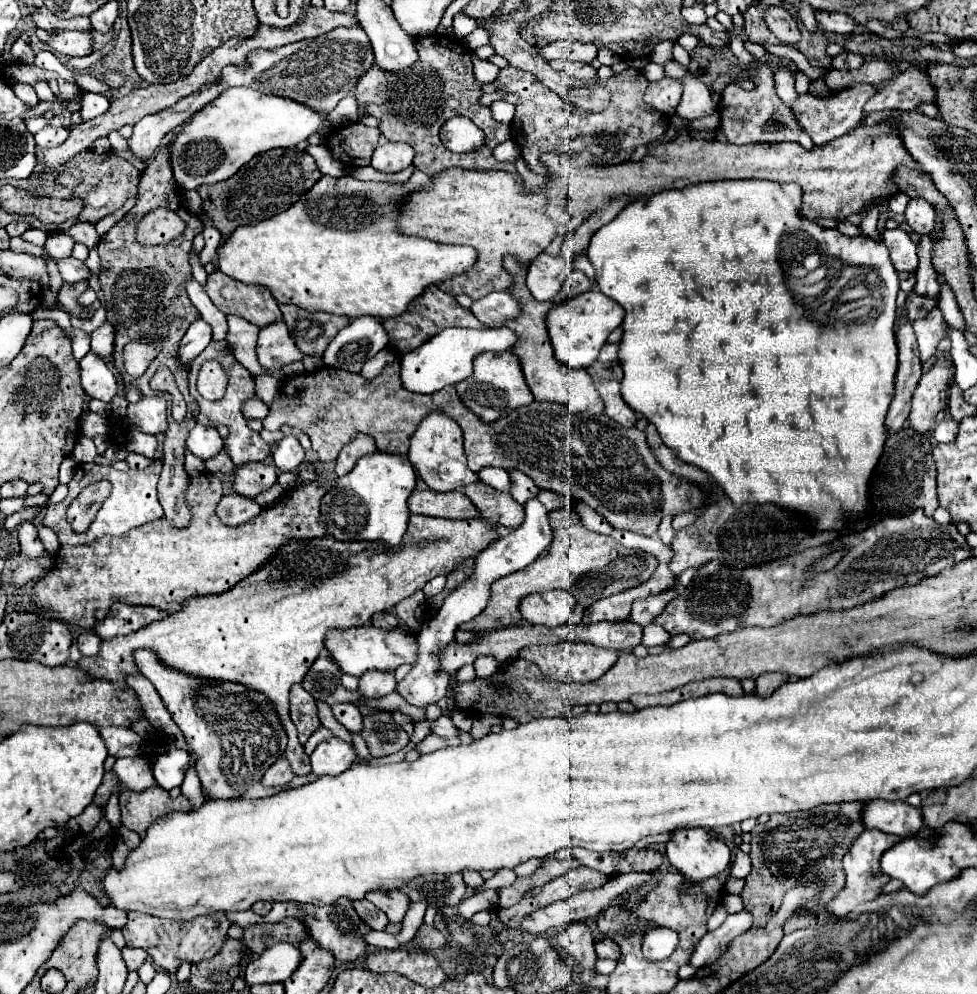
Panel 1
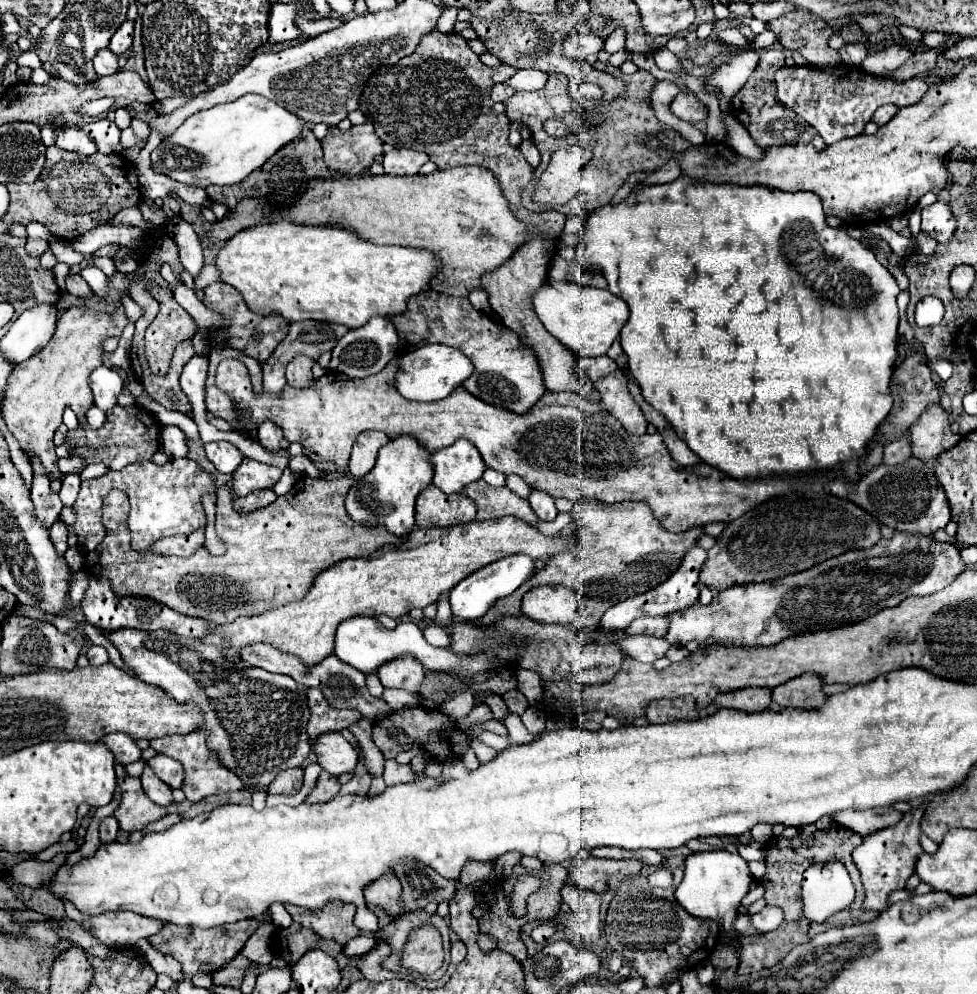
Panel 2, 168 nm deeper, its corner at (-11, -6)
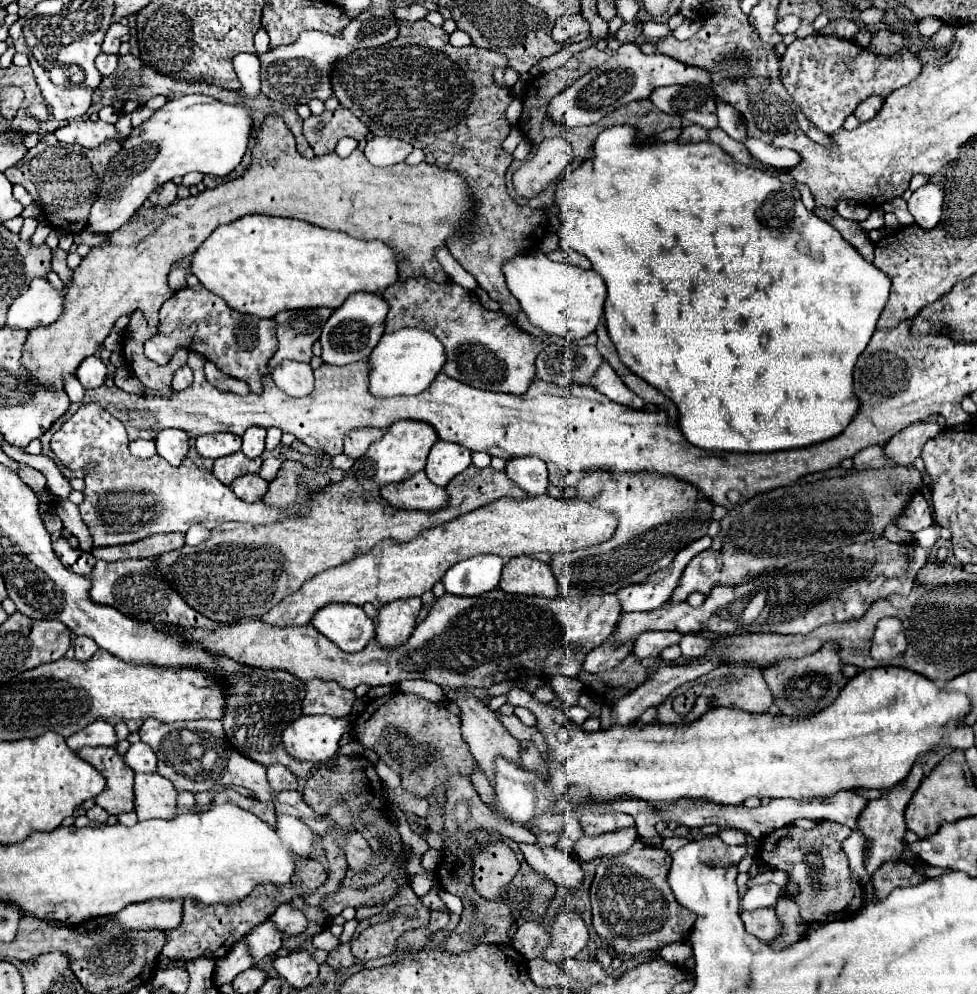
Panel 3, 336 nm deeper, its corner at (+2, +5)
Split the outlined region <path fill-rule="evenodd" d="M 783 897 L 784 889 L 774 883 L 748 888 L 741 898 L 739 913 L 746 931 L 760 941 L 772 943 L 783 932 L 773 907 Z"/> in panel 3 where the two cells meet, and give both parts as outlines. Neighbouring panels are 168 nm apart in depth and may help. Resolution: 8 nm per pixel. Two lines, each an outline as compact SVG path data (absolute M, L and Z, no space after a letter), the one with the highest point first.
M774 883L751 887L741 898L741 910L751 912L772 907L783 897L784 889Z
M773 906L751 912L741 910L739 915L746 931L760 941L772 943L779 933L783 932L783 926Z

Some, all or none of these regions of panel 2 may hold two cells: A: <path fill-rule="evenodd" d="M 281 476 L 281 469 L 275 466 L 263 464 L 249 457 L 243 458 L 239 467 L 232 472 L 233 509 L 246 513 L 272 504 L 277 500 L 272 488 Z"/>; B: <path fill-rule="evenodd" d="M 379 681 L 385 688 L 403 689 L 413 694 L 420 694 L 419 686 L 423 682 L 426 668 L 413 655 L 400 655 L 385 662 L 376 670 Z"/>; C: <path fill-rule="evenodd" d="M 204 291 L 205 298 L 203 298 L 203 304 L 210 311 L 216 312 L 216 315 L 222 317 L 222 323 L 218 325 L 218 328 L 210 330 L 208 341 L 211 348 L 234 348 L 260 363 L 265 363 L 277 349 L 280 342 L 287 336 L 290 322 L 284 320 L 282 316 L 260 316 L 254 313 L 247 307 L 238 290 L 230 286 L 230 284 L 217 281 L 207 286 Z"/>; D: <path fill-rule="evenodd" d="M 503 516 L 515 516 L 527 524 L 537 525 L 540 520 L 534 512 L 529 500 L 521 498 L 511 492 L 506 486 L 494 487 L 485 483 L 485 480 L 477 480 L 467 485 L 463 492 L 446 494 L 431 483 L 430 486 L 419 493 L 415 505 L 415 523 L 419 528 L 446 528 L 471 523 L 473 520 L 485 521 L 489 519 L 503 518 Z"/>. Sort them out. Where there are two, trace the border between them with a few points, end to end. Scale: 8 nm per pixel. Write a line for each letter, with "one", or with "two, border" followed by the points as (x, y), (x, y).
A: two, border (271, 489), (256, 489), (242, 496), (234, 496)
B: one
C: one
D: two, border (463, 492), (474, 502), (476, 518)

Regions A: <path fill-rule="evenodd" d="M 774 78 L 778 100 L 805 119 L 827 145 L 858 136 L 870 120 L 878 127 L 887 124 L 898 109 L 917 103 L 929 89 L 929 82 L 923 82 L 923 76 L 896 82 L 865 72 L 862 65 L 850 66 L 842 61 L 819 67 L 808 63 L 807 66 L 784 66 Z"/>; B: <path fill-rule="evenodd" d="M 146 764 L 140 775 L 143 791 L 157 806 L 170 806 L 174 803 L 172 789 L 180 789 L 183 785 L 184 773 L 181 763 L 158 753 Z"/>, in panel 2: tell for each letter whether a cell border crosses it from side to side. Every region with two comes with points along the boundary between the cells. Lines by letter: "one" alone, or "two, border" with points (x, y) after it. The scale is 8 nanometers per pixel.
A: two, border (898, 108), (893, 103), (883, 104), (872, 114), (871, 119)
B: two, border (147, 764), (158, 777), (171, 789)

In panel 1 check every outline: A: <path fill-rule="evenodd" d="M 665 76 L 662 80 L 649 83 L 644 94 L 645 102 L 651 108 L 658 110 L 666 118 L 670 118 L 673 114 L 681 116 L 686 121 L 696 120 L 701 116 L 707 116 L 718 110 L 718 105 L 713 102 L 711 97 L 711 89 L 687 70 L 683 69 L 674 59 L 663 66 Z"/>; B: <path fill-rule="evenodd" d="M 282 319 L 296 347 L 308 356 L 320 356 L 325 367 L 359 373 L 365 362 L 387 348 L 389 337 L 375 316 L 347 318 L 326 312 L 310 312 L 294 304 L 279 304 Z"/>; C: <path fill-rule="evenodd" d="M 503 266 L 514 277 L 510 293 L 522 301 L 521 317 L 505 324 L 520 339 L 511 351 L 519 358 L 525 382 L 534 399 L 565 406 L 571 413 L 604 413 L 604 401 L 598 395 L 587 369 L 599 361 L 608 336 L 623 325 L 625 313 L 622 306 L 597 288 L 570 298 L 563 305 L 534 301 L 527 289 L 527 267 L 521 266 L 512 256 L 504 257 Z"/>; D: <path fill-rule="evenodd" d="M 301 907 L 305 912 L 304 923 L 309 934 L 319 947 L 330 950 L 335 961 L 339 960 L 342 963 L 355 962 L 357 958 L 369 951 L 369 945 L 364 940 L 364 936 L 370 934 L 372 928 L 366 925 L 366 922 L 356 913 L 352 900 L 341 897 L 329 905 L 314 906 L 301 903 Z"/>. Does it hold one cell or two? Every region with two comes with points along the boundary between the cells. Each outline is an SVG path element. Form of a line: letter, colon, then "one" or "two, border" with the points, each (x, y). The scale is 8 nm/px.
A: two, border (665, 76), (676, 77), (682, 83), (681, 97), (675, 107), (675, 113)
B: two, border (351, 319), (329, 342), (321, 357)
C: two, border (554, 304), (545, 318), (553, 354), (562, 364), (573, 369), (586, 369)
D: one

